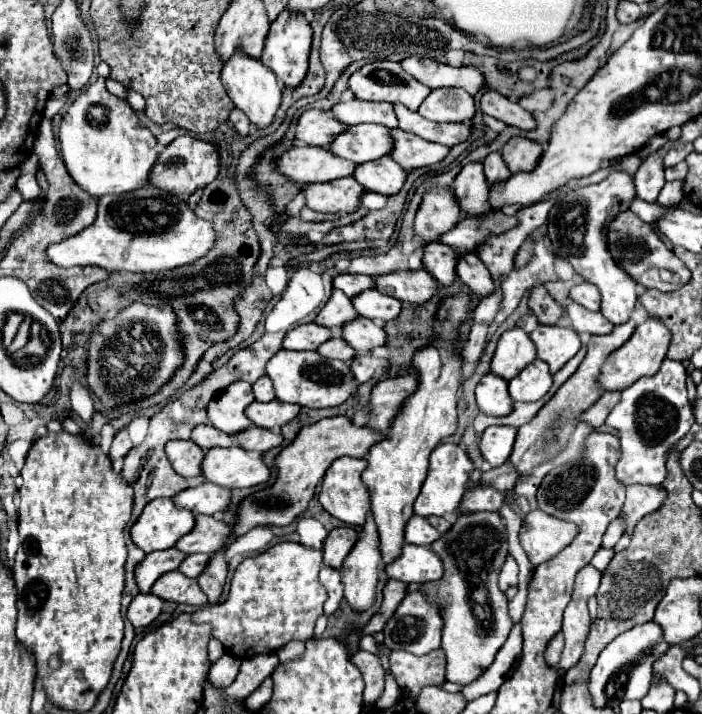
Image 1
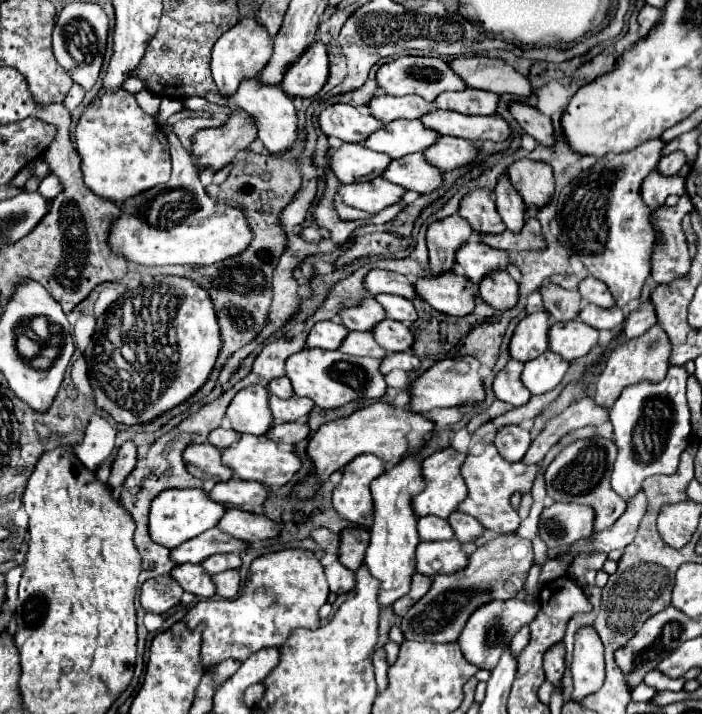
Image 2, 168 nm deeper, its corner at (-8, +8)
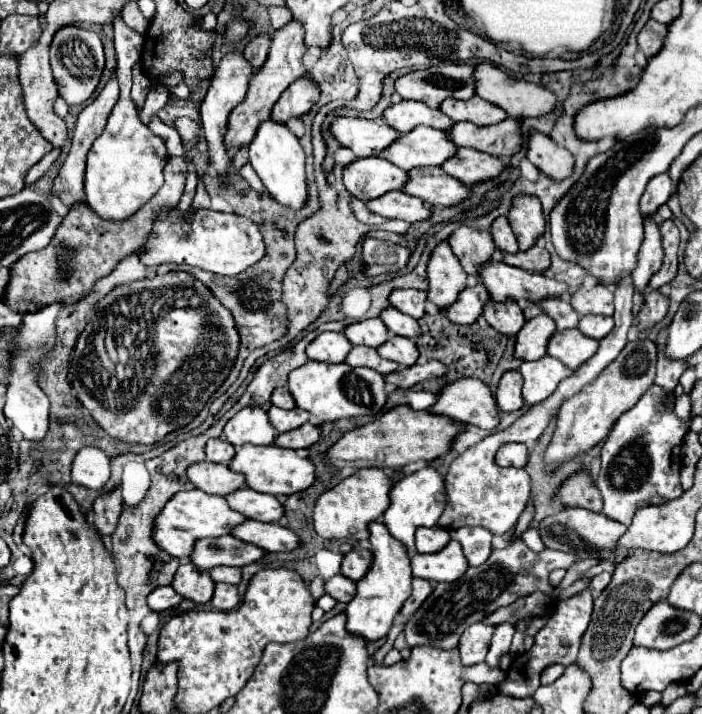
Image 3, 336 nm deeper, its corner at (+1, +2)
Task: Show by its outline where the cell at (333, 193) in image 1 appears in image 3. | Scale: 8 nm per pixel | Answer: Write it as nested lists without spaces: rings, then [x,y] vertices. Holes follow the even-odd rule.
[[[388,192],[386,196],[368,200],[366,206],[384,218],[398,218],[408,224],[428,220],[432,216],[432,206],[424,200],[404,194],[404,192]]]

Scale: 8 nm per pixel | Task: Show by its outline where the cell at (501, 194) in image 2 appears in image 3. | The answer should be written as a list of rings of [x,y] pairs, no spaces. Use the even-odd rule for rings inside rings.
[[[498,218],[492,228],[490,228],[490,234],[492,234],[492,240],[496,244],[498,250],[502,252],[508,252],[508,254],[514,254],[518,252],[518,242],[516,242],[516,236],[508,224],[506,218]]]

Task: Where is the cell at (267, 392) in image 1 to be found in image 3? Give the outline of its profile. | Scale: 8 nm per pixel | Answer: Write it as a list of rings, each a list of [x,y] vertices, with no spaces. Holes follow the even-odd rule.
[[[276,388],[274,394],[272,394],[272,404],[278,406],[278,408],[286,408],[286,410],[296,408],[296,404],[294,404],[288,388]]]

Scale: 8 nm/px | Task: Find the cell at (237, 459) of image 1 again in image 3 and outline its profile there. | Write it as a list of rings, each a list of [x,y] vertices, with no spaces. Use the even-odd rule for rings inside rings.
[[[244,444],[238,448],[234,460],[230,462],[230,470],[246,476],[246,484],[258,492],[274,494],[274,496],[290,496],[302,490],[308,490],[316,482],[316,466],[310,458],[300,456],[294,450],[286,450],[280,446],[252,446]]]

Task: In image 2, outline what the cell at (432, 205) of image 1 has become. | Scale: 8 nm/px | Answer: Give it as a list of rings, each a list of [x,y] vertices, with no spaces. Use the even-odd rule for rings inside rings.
[[[457,214],[429,224],[427,248],[429,248],[431,272],[439,274],[451,270],[455,250],[461,244],[465,244],[471,238],[471,234],[473,234],[471,226],[467,226],[467,222],[463,222],[463,218],[459,218]]]

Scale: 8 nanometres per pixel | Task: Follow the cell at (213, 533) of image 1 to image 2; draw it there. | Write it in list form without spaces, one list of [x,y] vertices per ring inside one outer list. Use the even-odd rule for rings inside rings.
[[[227,508],[227,514],[223,514],[217,528],[247,544],[273,538],[279,532],[277,524],[265,518],[263,514],[251,514],[251,512],[243,512],[235,508]]]

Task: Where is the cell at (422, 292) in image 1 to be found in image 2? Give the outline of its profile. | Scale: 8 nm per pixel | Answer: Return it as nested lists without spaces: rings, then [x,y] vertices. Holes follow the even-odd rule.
[[[455,272],[417,278],[417,296],[443,314],[465,316],[475,308],[475,292],[467,286],[467,278]]]

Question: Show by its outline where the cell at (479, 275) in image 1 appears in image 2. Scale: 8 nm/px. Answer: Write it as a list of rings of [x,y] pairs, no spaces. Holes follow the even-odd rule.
[[[499,270],[499,274],[489,274],[479,282],[479,296],[493,308],[507,310],[517,304],[519,288],[507,270]]]

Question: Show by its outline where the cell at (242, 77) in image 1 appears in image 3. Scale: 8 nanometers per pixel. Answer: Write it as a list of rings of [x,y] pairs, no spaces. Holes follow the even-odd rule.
[[[262,122],[256,138],[250,144],[250,164],[260,176],[266,192],[278,200],[282,206],[290,210],[300,210],[306,206],[308,200],[308,182],[306,182],[306,168],[304,168],[304,150],[298,138],[282,124],[276,122]]]

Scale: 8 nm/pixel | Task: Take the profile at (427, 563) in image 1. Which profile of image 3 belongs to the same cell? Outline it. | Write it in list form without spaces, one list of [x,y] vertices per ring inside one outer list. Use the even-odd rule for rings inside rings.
[[[450,540],[444,550],[436,554],[416,554],[412,556],[412,574],[416,578],[426,578],[430,582],[454,582],[466,574],[468,560],[462,546]]]

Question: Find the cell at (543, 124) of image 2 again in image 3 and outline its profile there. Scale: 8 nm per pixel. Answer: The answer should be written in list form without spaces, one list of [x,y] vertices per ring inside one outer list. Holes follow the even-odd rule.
[[[540,132],[528,138],[528,160],[552,180],[566,180],[574,170],[574,156]]]

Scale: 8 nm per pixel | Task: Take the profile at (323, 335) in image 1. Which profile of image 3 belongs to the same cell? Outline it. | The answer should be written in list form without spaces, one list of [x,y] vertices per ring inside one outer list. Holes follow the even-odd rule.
[[[322,332],[312,340],[306,348],[308,358],[316,362],[328,362],[328,364],[342,364],[350,352],[352,344],[346,340],[340,332]]]

